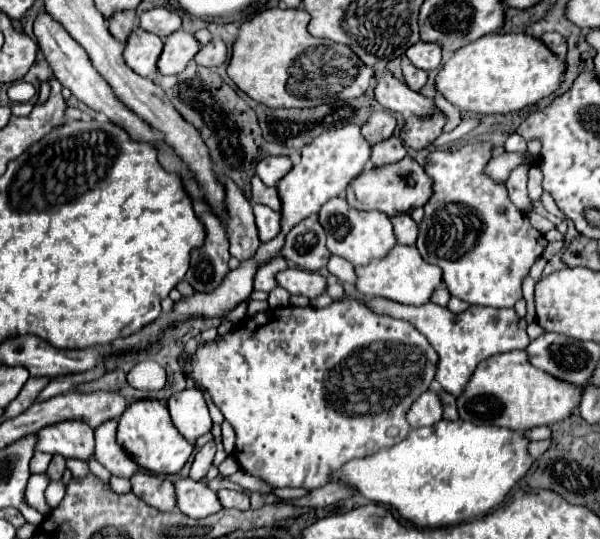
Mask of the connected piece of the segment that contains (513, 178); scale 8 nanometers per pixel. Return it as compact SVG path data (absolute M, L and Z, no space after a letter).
M527 164L517 166L517 168L511 172L511 176L507 178L507 182L505 182L511 202L513 202L521 212L523 212L523 210L525 210L525 212L531 210L531 202L529 202L529 198L527 198L527 170L529 170Z

